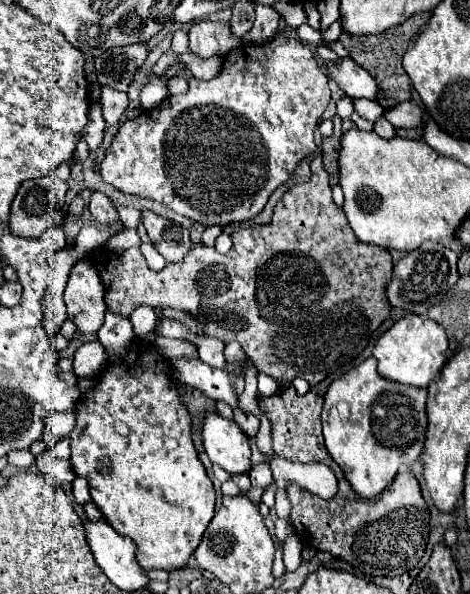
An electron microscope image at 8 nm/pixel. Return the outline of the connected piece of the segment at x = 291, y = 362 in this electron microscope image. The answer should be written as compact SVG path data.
M316 155L310 163L310 171L312 177L308 183L300 183L290 187L284 197L278 201L278 205L274 207L274 217L272 223L268 225L252 225L252 227L242 227L238 231L234 231L234 245L226 255L220 255L214 247L204 247L204 245L196 245L188 251L188 255L184 257L184 261L180 263L168 263L162 271L152 271L146 265L144 255L140 253L138 247L128 249L124 253L112 253L108 249L102 249L100 255L92 255L92 263L96 267L96 271L100 273L100 279L106 287L106 305L112 313L122 315L122 317L130 317L130 313L138 307L138 305L150 305L150 307L174 307L174 309L186 309L188 313L192 313L204 327L204 333L210 337L218 337L224 343L228 341L238 341L242 345L242 349L246 351L246 355L250 357L250 361L256 365L258 371L274 377L276 381L292 381L294 377L304 377L310 385L316 385L320 381L324 381L328 375L332 375L334 371L338 371L340 367L348 365L354 357L358 357L366 345L370 335L380 327L380 323L390 315L390 303L386 299L386 283L392 275L392 257L388 253L388 249L384 247L376 247L376 245L366 245L360 243L360 239L354 235L354 231L350 229L350 223L346 219L346 213L334 205L332 201L332 193L330 193L330 183L328 183L328 173L322 165L322 157Z

